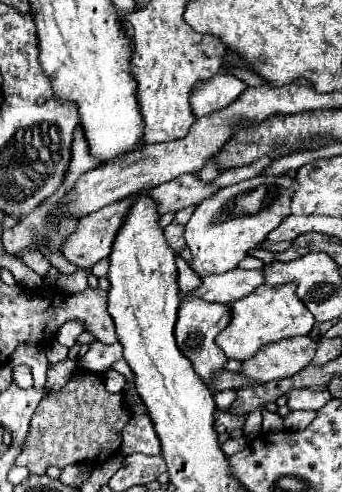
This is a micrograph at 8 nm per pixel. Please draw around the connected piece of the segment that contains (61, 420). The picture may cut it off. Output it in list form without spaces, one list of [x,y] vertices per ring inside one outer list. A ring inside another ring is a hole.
[[[83,371],[61,389],[61,393],[43,395],[33,413],[25,451],[17,457],[17,465],[25,465],[33,475],[43,475],[49,465],[67,467],[77,463],[105,463],[121,449],[121,431],[131,419],[131,411],[123,407],[121,393],[109,393],[101,375]]]

